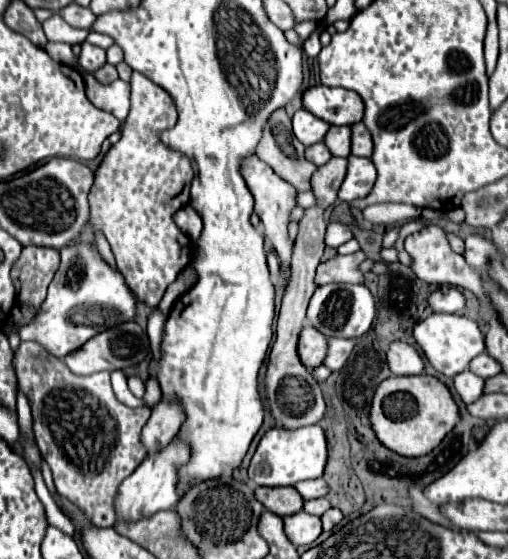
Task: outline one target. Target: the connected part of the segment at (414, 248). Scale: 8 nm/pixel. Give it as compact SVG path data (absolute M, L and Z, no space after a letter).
M429 224L425 226L423 230L407 236L405 240L405 250L407 254L411 256L411 270L417 274L419 280L427 282L427 284L441 284L441 286L459 286L459 288L467 288L471 290L479 300L481 304L489 306L489 300L487 300L487 290L485 290L485 282L481 280L481 276L477 272L473 272L471 266L467 266L467 262L463 260L461 254L453 252L449 242L445 240L445 232L435 226L435 224Z

